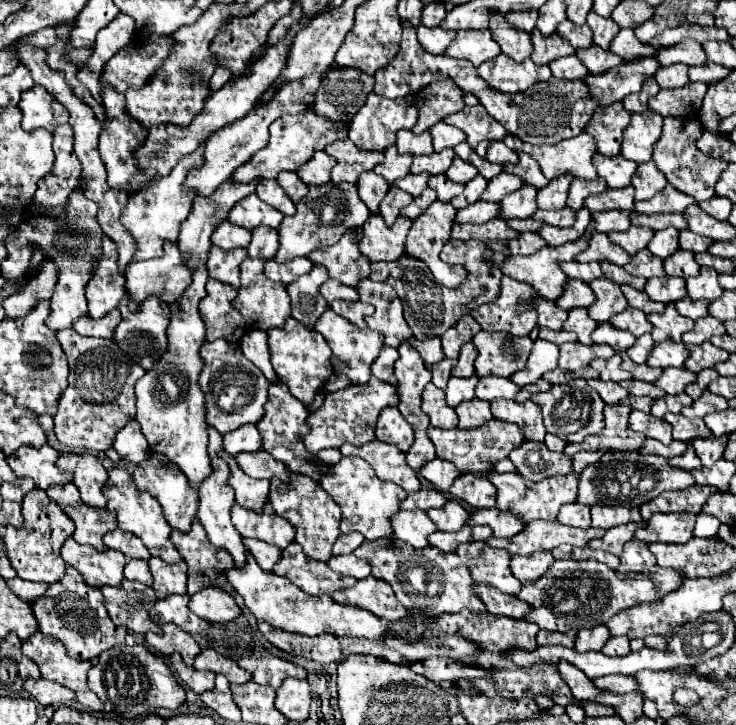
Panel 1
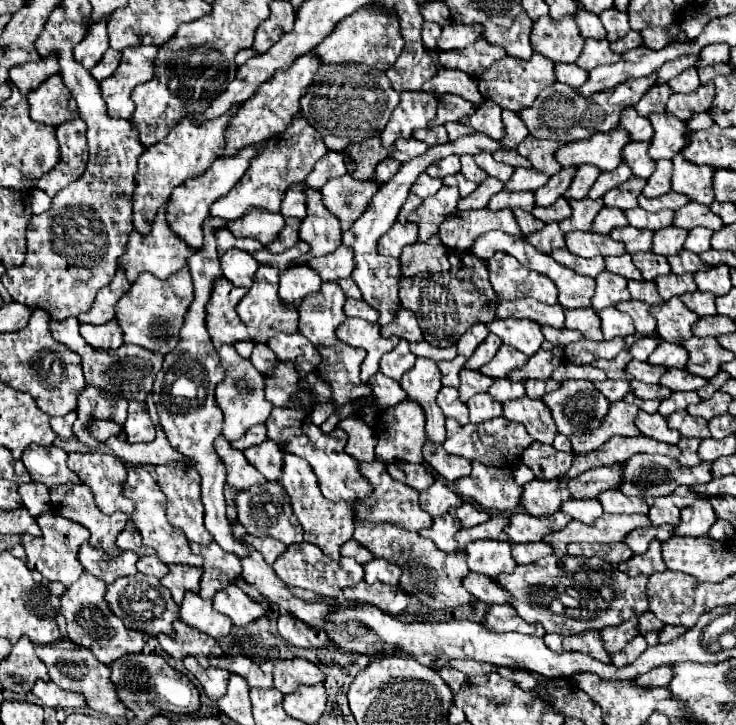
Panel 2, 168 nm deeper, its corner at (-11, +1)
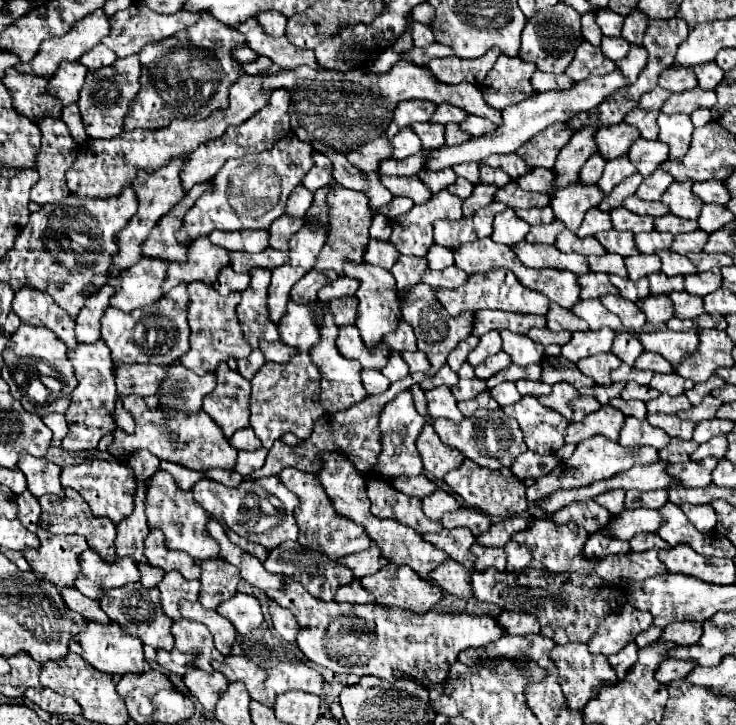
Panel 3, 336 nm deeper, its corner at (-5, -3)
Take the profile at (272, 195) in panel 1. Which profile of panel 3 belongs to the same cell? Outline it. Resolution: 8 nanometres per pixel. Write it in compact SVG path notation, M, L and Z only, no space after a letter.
M299 184L299 186L291 192L291 196L289 196L289 200L287 200L285 214L297 216L297 218L305 218L305 212L309 210L311 202L313 202L313 192L309 192L303 184Z

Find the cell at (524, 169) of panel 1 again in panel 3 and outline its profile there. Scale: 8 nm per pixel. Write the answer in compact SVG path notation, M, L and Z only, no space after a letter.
M551 124L545 132L539 132L533 136L533 140L525 142L517 152L531 168L553 168L559 150L573 134L575 130L571 130L567 124Z

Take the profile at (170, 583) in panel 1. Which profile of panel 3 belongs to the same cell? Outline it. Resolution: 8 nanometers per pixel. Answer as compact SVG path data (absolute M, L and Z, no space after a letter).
M169 572L157 586L161 592L161 610L171 620L181 618L179 614L179 600L197 600L199 598L199 580L185 580L179 572Z

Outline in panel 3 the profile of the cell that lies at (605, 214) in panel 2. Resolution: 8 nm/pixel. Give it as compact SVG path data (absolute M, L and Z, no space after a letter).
M591 208L585 218L583 218L583 224L579 226L579 230L575 232L579 238L585 238L585 236L593 236L601 230L611 230L611 220L609 220L609 212L601 212L599 208Z

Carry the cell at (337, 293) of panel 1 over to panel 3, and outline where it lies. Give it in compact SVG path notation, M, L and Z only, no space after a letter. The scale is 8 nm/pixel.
M341 276L337 278L333 284L327 284L325 288L321 288L321 292L317 294L319 296L319 302L329 302L333 298L341 298L341 296L353 296L359 288L359 282L355 278L347 278L347 276Z

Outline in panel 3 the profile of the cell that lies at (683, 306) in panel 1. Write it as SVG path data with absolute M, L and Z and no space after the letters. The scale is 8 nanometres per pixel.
M671 292L669 298L673 302L673 312L677 318L695 318L705 312L701 296L693 296L689 292Z

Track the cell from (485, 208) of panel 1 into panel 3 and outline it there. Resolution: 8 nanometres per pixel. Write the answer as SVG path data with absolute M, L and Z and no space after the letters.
M509 182L501 186L495 194L497 202L503 202L505 206L517 210L517 208L545 208L551 202L551 196L539 194L539 192L525 192L517 186L517 182Z

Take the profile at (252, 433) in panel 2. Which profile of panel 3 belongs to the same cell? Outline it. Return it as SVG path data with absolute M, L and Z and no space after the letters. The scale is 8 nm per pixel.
M243 428L243 430L237 430L231 438L229 438L231 446L237 448L237 450L257 450L261 448L261 442L257 440L253 428Z

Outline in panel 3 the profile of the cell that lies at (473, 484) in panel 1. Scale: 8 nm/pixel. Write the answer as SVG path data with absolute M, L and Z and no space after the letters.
M465 458L463 464L455 470L451 470L449 474L445 474L445 484L457 494L461 496L471 508L477 508L481 512L485 512L487 516L493 518L513 518L521 512L527 510L527 498L525 498L525 484L521 480L517 480L513 476L513 472L509 468L499 468L499 470L489 470L489 468L481 468L479 464L475 464L473 460Z

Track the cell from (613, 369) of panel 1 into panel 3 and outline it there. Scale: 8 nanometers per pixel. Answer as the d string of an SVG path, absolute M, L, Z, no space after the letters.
M605 352L601 356L589 356L589 358L583 358L583 360L577 360L577 368L595 380L595 384L599 386L609 386L611 380L609 380L609 374L619 368L621 360L617 360L617 356L613 356L611 352Z

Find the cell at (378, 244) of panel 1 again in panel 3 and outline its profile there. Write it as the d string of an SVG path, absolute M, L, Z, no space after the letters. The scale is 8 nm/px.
M371 240L363 254L363 262L371 264L371 266L381 266L385 270L391 270L393 264L397 262L397 258L399 258L397 248L393 248L393 244L379 242L379 240Z

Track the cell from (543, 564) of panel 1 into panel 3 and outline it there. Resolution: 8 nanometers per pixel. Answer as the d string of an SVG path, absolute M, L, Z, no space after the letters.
M515 540L505 544L505 552L507 552L507 572L523 570L531 562L531 552L523 544L517 544Z

